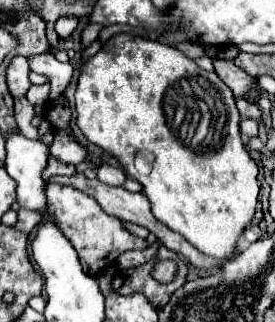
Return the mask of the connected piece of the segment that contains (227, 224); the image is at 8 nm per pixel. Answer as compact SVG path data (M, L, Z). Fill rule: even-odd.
M113 35L109 41L103 43L101 51L95 53L93 57L89 57L83 67L81 67L81 73L79 73L79 83L77 83L77 89L75 89L75 109L77 109L77 127L81 129L81 133L87 137L89 143L101 147L107 155L115 157L121 167L135 179L143 185L143 193L145 197L149 199L151 203L151 211L153 215L165 223L169 229L181 233L191 245L195 245L201 253L209 255L209 257L215 257L215 259L231 259L235 253L237 253L237 241L239 237L243 235L245 227L251 223L253 219L253 213L255 213L255 205L257 205L257 195L259 195L259 181L257 181L257 165L255 161L249 157L249 153L245 151L243 143L241 143L241 135L239 135L239 111L235 107L235 101L233 101L233 93L231 89L215 75L215 73L209 73L209 71L203 71L201 67L197 67L197 63L189 57L185 57L179 49L167 45L167 43L161 43L161 41L151 41L151 39L145 39L145 37L135 37L135 35ZM199 101L203 101L209 109L209 115L215 115L215 123L213 123L213 133L217 133L215 141L209 143L211 145L211 151L209 151L209 145L207 147L199 147L199 149L193 149L191 147L191 139L197 131L197 125L201 121L201 109L199 109ZM137 157L149 157L153 159L151 163L151 171L147 171L147 177L145 177L145 171L141 171L135 161Z

